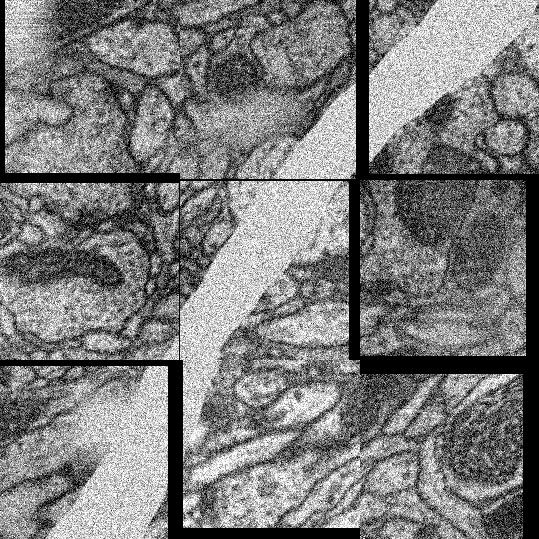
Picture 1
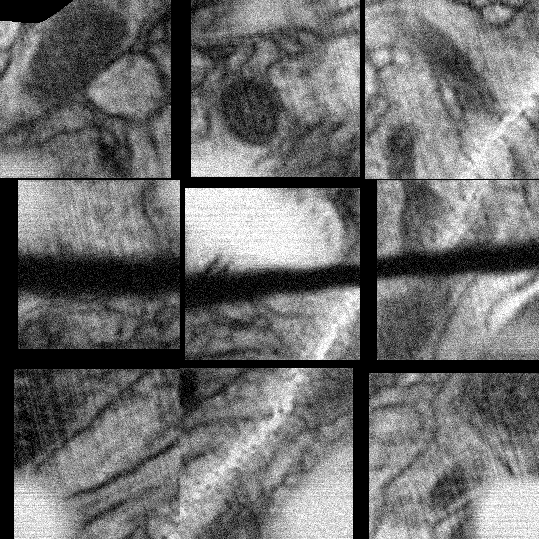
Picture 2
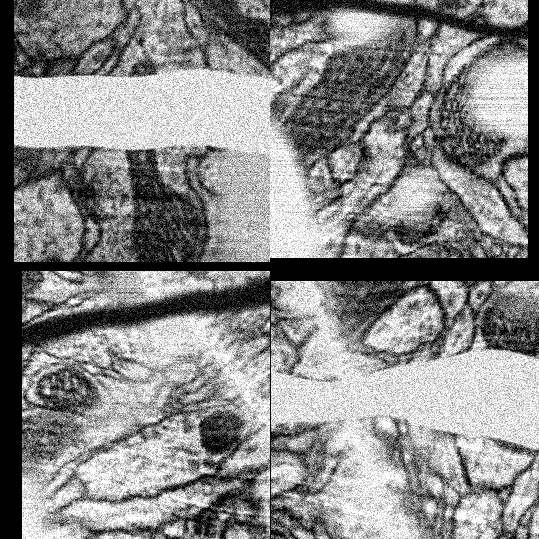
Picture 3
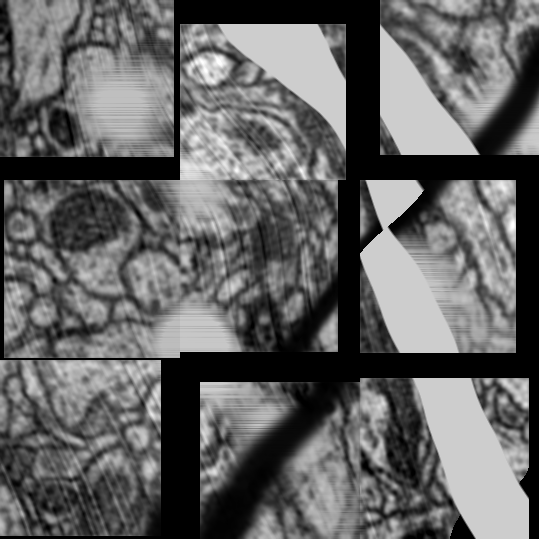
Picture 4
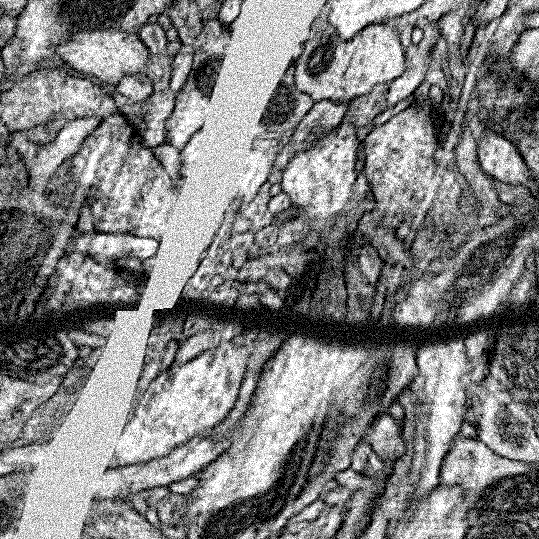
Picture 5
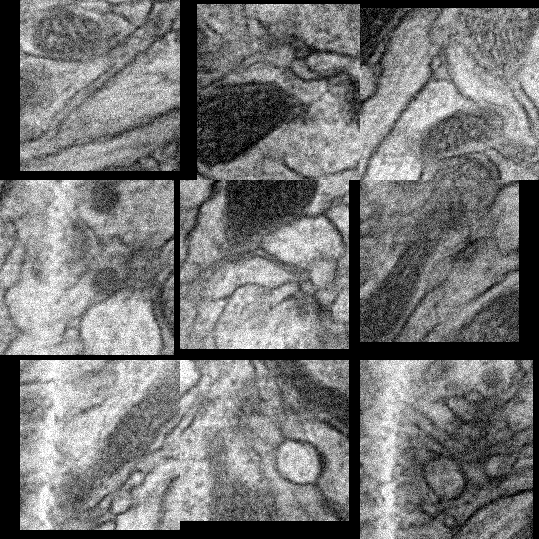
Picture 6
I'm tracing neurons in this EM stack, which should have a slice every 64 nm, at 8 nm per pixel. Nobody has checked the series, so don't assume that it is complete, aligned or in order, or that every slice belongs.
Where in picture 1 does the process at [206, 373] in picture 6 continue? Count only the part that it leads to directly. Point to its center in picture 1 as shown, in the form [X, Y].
[344, 69]

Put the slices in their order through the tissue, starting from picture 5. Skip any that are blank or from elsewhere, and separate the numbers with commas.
5, 4, 6, 3, 2, 1

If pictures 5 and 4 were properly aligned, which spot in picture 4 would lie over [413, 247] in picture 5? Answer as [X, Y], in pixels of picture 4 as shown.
[284, 172]

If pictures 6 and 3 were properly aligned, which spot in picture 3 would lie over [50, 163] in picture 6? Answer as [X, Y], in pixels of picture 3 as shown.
[60, 513]

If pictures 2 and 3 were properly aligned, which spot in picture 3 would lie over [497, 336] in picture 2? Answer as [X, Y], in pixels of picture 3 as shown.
[451, 81]

